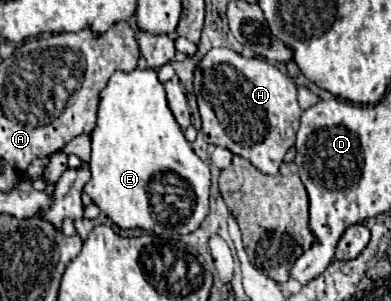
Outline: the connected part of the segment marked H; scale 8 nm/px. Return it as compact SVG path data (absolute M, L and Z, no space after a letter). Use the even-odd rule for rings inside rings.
M211 49L199 59L193 71L193 87L203 121L205 141L211 145L225 147L231 153L249 159L265 175L275 175L279 171L279 165L283 163L287 149L295 143L295 133L303 113L303 109L297 103L295 83L267 61L255 57L245 59L231 49Z

